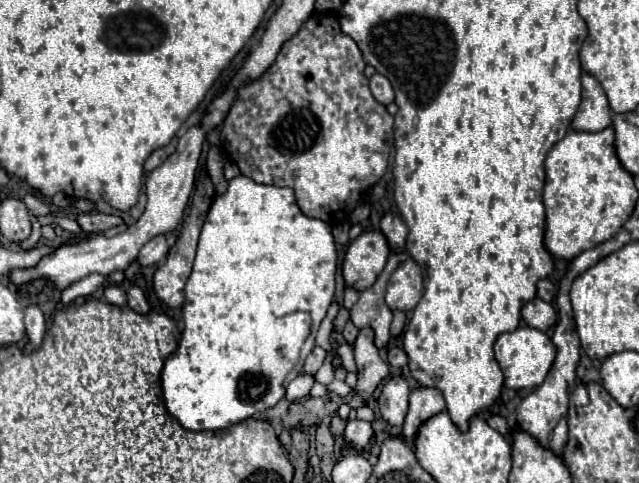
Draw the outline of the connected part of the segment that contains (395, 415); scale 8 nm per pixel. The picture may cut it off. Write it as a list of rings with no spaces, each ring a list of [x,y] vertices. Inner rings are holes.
[[[402,377],[388,379],[378,397],[382,417],[392,425],[402,425],[408,411],[408,397],[410,397],[410,387],[406,379]]]

